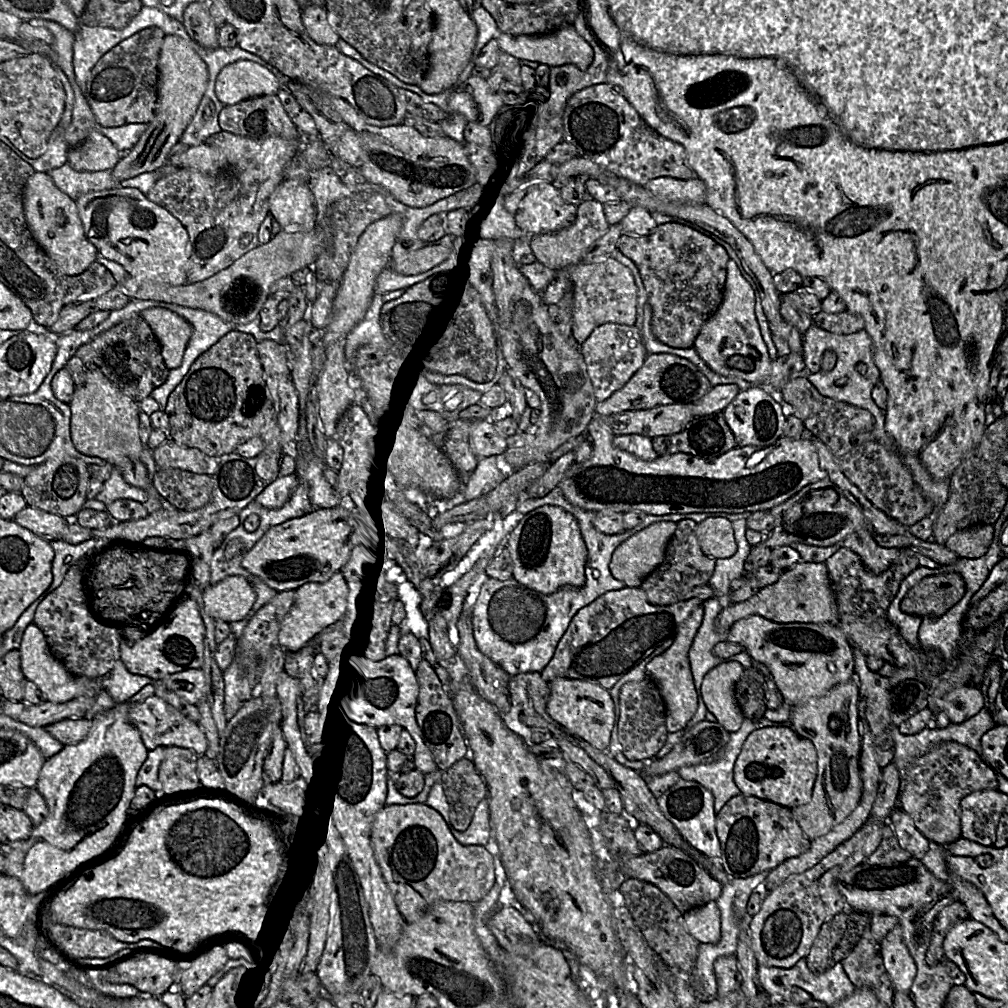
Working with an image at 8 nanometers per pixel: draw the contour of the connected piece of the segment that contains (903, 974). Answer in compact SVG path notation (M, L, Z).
M900 924L880 942L880 954L890 975L894 991L910 993L917 969L904 942Z

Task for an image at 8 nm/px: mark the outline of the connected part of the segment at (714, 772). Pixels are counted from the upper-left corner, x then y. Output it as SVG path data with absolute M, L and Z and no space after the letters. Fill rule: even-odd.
M744 717L739 730L730 733L727 744L715 760L682 767L678 773L682 779L696 781L710 790L714 796L715 812L718 813L732 797L742 794L734 781L734 765L746 738L756 729L779 726L792 727L792 723L766 718L753 721Z

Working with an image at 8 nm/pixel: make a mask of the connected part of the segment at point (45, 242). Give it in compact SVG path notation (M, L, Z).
M36 171L28 179L23 191L23 209L32 236L62 273L79 275L96 261L98 250L84 234L75 201L57 188L47 173Z

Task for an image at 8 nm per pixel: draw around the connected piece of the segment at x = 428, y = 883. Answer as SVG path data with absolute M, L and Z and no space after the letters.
M427 804L385 806L376 816L371 841L394 901L406 923L418 921L439 901L479 902L495 882L494 857L484 846L463 846L453 837L443 817Z

